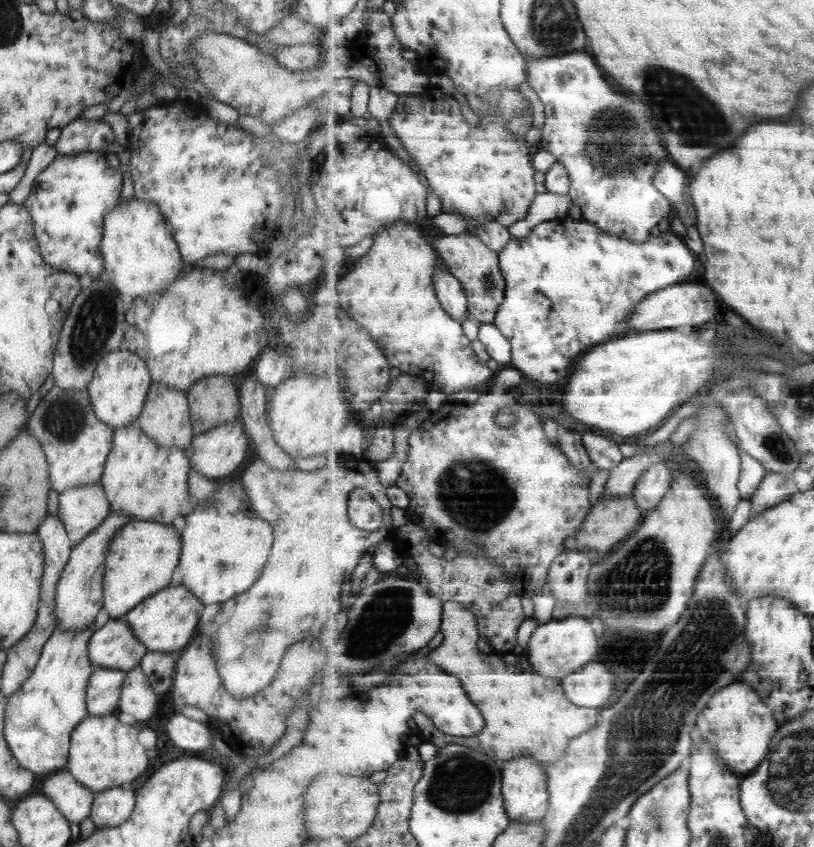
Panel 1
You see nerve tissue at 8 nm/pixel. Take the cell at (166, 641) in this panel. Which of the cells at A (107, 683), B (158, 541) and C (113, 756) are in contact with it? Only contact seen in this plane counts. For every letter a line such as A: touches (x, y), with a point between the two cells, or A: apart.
A: apart
B: touches (152, 593)
C: apart

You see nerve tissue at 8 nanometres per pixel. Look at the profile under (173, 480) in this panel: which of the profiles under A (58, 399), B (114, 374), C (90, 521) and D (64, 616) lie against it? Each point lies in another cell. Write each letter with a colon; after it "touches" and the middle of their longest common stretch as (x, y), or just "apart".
A: touches (106, 455)
B: touches (124, 425)
C: touches (104, 494)
D: touches (120, 514)

